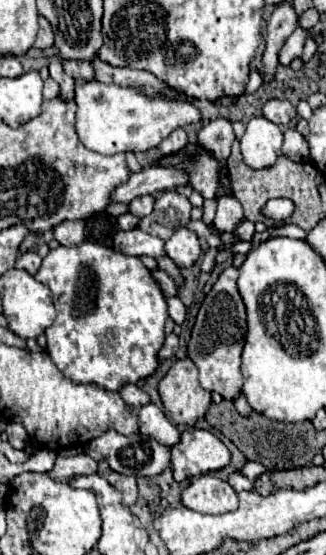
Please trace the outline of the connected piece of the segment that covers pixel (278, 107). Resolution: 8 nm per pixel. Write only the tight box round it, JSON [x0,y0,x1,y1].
[262,100,296,124]

